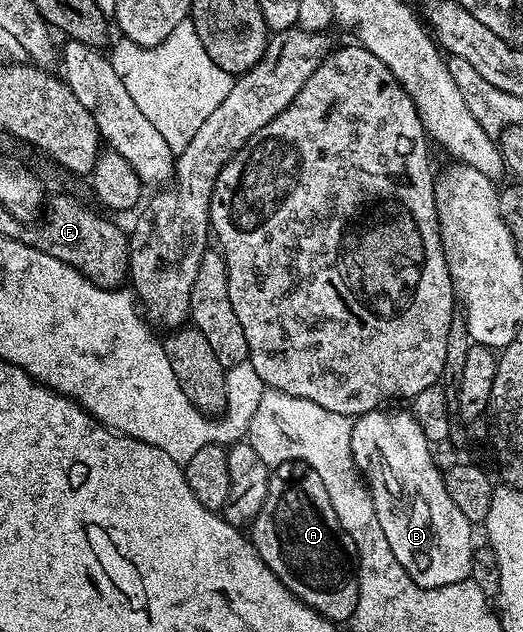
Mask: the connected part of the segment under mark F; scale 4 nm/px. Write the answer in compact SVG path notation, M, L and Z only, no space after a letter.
M64 193L51 194L44 216L38 222L30 224L29 228L34 231L33 247L37 251L70 264L97 286L113 289L125 282L130 262L129 234L114 222L81 205L72 196Z

